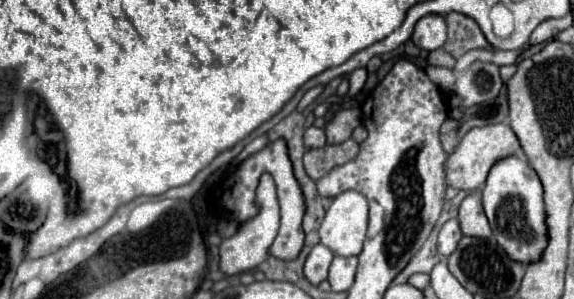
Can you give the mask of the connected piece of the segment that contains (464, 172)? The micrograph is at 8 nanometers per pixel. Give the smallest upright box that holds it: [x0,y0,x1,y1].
[445,123,519,191]

